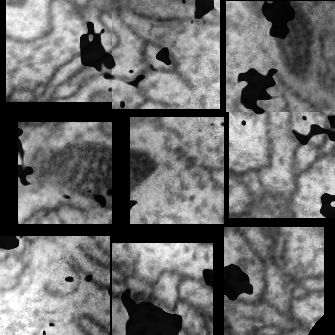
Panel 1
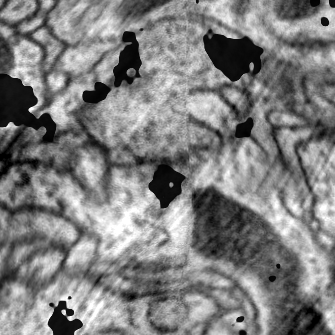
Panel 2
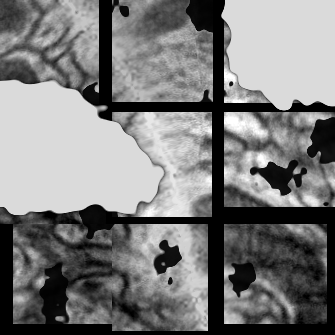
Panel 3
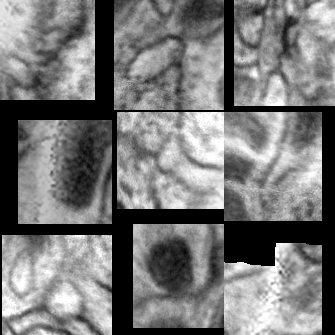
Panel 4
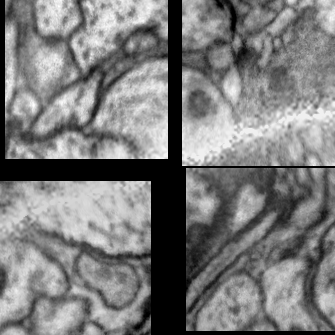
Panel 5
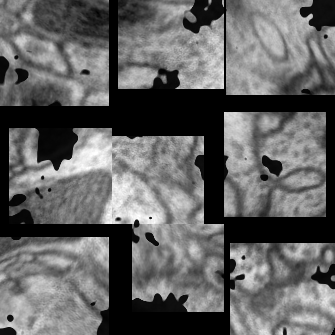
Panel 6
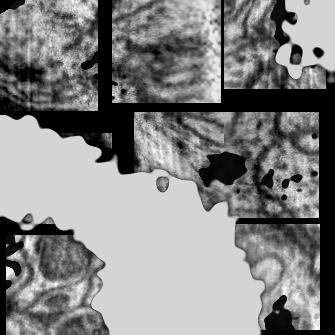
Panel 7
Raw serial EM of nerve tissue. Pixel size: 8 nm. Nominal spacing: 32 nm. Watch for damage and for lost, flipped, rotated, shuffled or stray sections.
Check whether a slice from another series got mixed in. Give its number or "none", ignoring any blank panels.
5

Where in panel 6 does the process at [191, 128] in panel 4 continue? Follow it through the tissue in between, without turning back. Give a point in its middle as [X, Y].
[97, 186]

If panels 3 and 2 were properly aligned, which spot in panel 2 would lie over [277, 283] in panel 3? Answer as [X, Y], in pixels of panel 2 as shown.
[253, 282]

